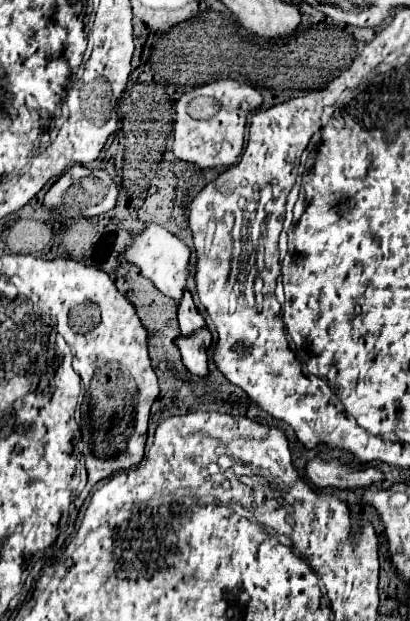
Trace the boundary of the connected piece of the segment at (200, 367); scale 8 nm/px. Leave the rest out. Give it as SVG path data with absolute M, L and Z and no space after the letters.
M197 329L193 335L181 335L175 339L185 367L193 375L205 377L207 371L207 349L211 345L211 333L209 329Z

